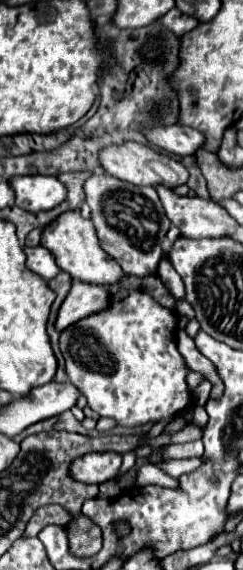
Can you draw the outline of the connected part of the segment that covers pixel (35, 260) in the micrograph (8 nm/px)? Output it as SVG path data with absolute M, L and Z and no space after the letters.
M25 248L25 254L27 254L25 266L31 272L39 274L43 280L51 280L57 276L59 266L47 248Z

